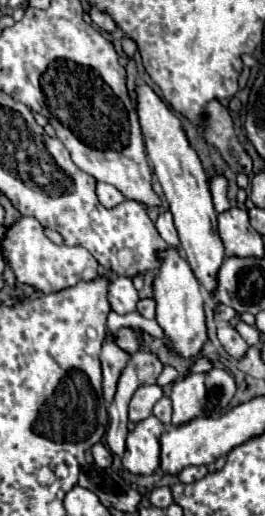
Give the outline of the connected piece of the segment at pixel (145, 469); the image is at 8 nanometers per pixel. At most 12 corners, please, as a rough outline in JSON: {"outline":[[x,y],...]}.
{"outline":[[152,415],[126,437],[122,465],[134,475],[160,467],[160,435]]}

